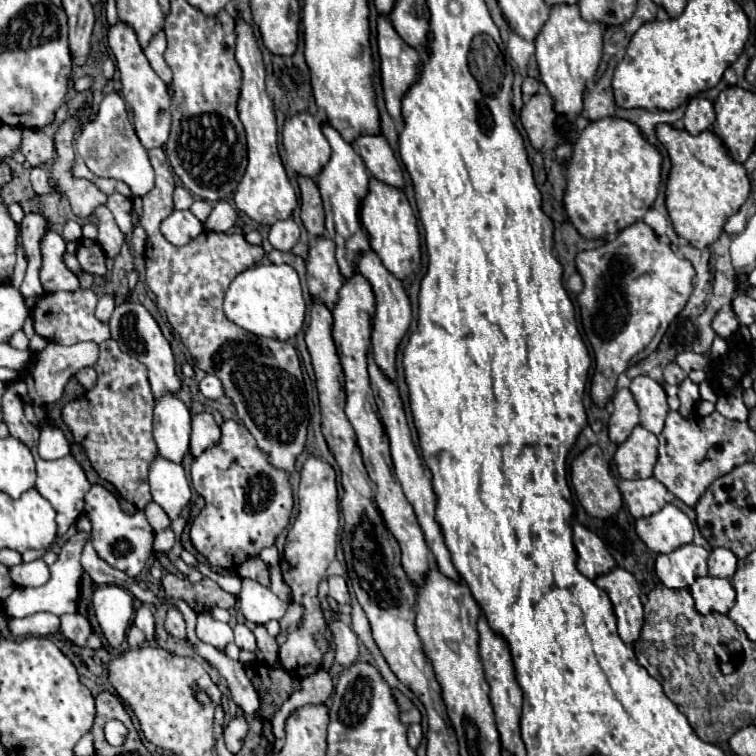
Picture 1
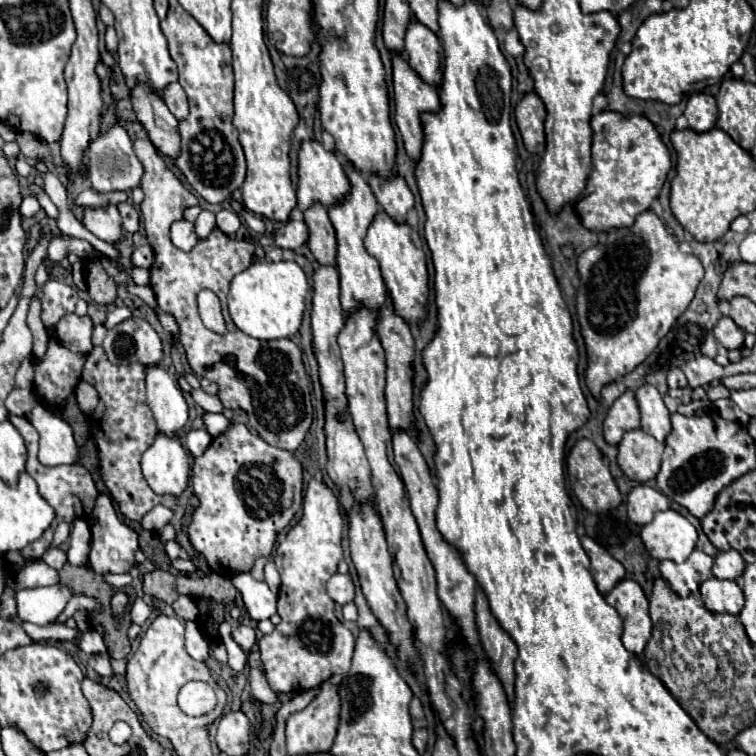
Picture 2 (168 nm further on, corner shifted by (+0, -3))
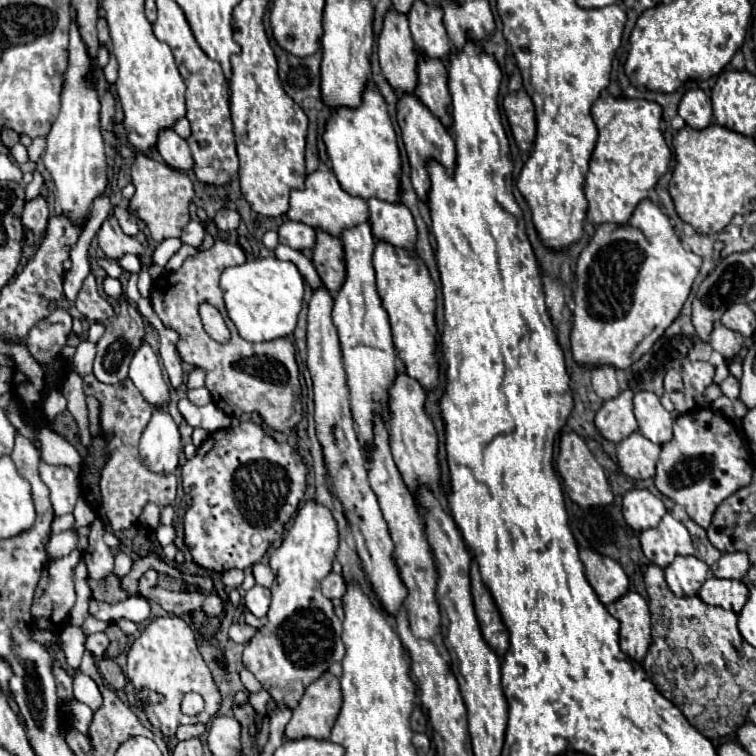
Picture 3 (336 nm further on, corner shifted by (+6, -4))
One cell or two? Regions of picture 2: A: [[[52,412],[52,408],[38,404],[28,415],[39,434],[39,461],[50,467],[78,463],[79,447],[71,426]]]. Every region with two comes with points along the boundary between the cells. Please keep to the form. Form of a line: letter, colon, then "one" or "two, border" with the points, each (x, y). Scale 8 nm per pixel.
A: one

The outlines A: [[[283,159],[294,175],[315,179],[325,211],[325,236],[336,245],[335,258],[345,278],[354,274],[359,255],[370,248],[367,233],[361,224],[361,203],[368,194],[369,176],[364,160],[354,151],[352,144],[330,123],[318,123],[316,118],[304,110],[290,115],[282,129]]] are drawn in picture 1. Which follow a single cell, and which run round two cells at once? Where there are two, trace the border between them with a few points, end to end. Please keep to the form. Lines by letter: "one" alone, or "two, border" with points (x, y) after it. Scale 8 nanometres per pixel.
A: two, border (321, 124), (320, 129), (330, 147), (330, 155), (315, 178)

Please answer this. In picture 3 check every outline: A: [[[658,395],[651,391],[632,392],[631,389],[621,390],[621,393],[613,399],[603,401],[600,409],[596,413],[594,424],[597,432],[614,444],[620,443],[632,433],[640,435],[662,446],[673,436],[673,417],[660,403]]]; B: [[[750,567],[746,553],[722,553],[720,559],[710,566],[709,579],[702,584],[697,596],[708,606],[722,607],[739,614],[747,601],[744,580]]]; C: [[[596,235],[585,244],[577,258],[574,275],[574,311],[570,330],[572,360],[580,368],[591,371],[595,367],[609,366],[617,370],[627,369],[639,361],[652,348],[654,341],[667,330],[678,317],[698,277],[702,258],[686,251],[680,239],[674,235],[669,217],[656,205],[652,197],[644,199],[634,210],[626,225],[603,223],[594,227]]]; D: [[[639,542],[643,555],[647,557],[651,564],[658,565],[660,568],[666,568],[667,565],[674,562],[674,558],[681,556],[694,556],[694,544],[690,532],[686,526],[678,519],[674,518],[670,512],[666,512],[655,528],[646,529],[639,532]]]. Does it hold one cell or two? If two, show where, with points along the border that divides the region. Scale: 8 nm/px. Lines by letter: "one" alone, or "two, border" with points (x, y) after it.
A: two, border (635, 392), (632, 396), (632, 411), (637, 431)
B: two, border (710, 575), (718, 578), (741, 579), (743, 581)
C: one
D: one

